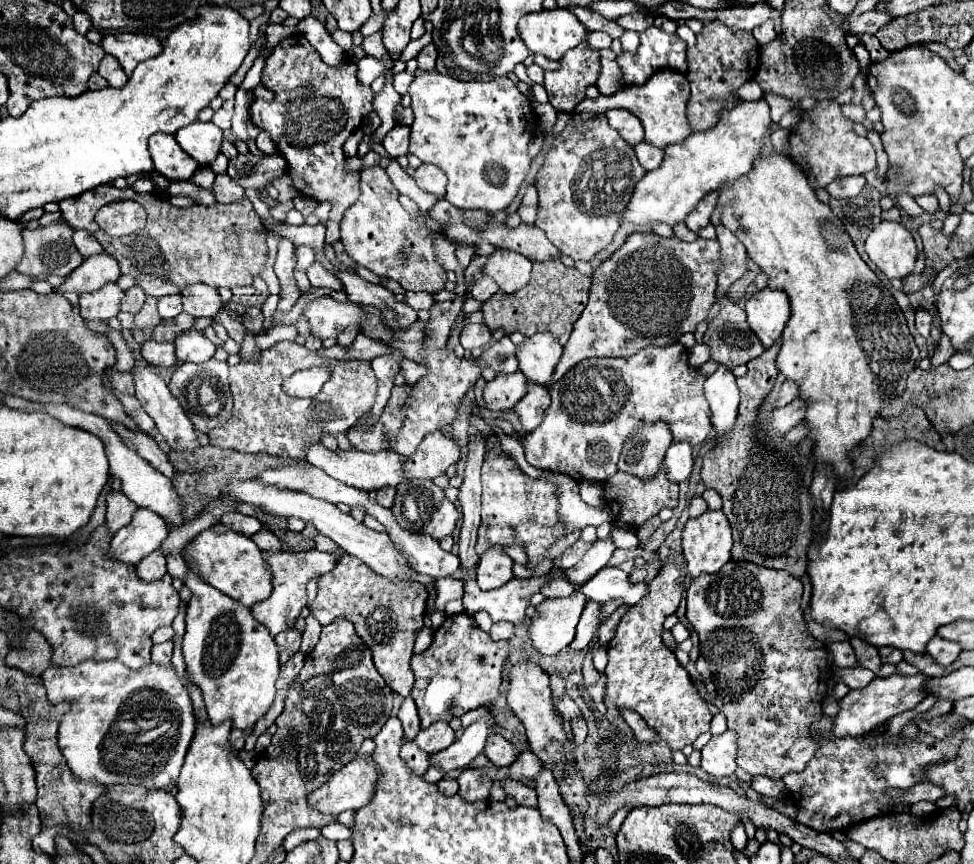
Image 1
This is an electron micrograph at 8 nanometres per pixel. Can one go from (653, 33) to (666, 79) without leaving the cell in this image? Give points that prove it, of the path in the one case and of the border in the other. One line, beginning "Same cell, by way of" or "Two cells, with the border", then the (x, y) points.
Two cells, with the border (625, 86), (634, 85), (636, 82), (645, 83), (658, 70), (674, 69), (685, 73)

